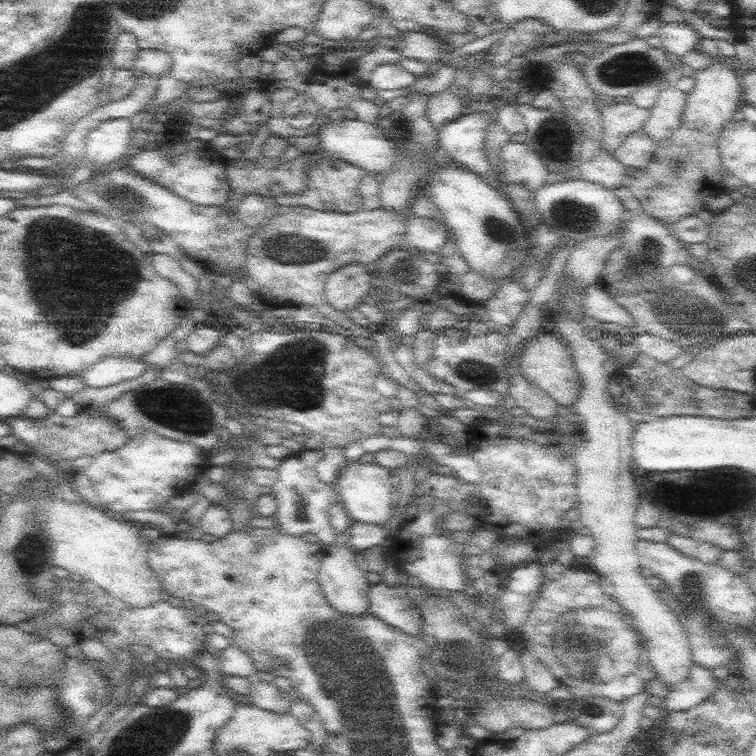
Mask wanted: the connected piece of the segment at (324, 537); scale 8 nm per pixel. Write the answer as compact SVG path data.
M302 449L298 454L292 454L278 465L278 479L270 488L270 494L278 502L277 510L273 515L278 532L286 532L290 536L303 536L306 532L316 534L322 545L328 546L337 542L336 535L330 521L330 510L341 502L334 485L320 482L316 474L315 465L321 454L316 450Z

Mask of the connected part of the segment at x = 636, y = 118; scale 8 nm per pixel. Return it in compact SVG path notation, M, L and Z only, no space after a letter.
M616 103L608 108L600 108L603 116L604 149L615 151L620 143L632 133L642 128L644 122L650 118L650 109L640 108L632 103Z

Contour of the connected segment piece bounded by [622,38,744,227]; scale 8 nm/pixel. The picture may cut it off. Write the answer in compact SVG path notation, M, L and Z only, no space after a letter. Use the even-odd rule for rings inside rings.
M705 38L698 47L702 52L712 58L712 63L706 68L692 72L695 78L694 88L688 92L684 115L680 127L666 139L657 142L656 153L652 155L652 161L643 168L627 168L627 176L622 184L629 188L630 192L640 201L641 210L650 216L661 220L669 227L673 227L683 218L697 215L700 210L705 210L704 200L712 196L720 196L725 193L722 180L730 173L722 165L720 157L720 134L724 126L734 118L734 114L741 108L741 98L744 97L742 79L736 76L735 63L726 59L718 50L717 40Z

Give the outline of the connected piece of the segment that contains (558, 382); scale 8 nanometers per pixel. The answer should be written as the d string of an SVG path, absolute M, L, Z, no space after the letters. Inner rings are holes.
M553 330L545 331L542 335L528 341L528 345L519 356L519 370L530 383L556 400L558 405L573 408L577 402L580 382L574 369L572 350L568 342Z

